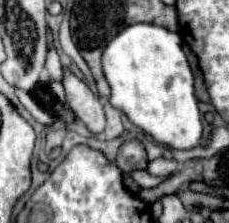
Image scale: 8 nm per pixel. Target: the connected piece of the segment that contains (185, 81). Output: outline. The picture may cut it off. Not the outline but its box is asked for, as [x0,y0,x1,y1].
[103,24,203,148]

